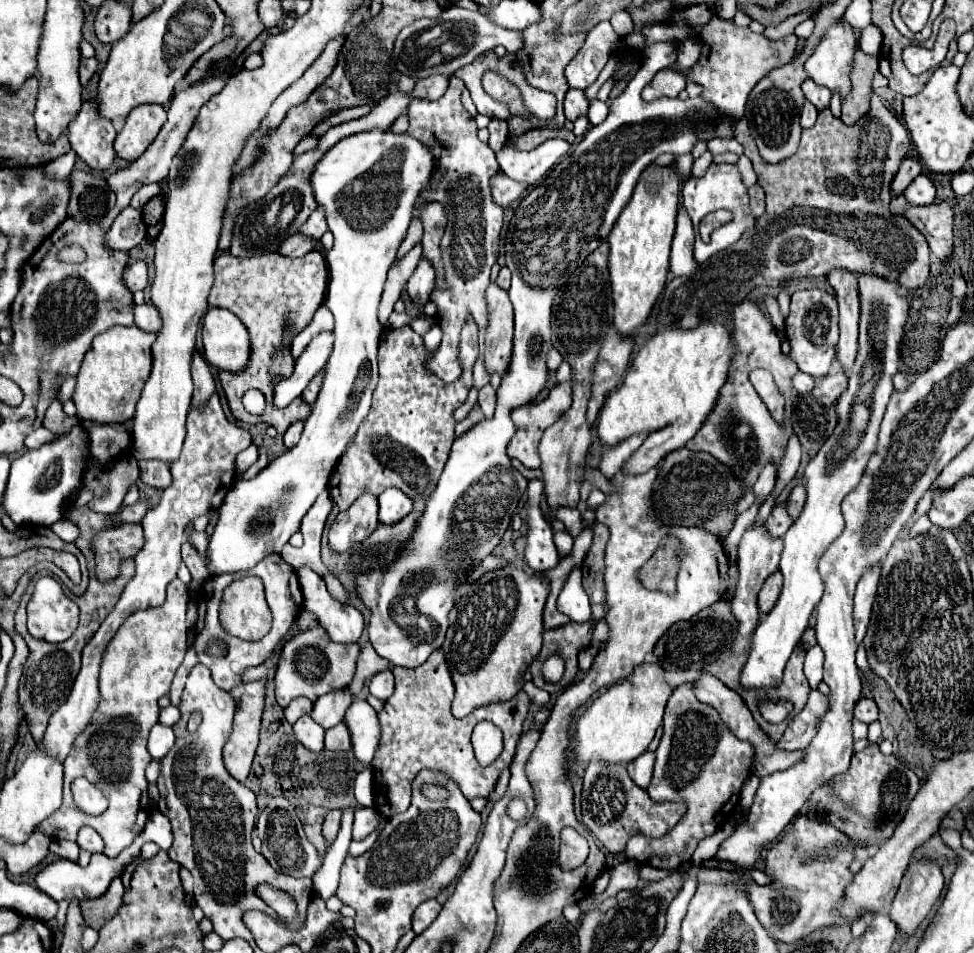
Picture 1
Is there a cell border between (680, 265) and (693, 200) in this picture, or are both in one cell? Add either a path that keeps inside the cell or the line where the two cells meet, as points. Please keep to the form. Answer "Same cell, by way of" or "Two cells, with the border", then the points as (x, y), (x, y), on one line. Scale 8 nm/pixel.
Two cells, with the border (681, 203), (684, 205), (684, 210), (687, 210), (688, 218), (690, 218), (694, 227), (694, 234), (696, 235), (694, 258), (699, 264)

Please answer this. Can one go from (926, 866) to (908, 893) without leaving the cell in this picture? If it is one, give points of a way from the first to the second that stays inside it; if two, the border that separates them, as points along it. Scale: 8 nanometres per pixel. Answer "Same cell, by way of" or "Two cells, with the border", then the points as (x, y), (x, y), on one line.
Same cell, by way of (916, 875), (913, 889)

